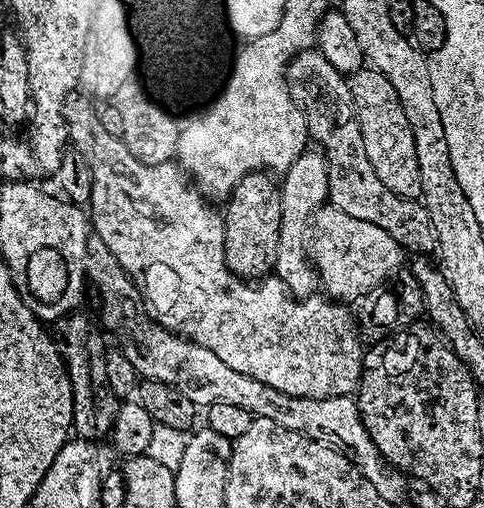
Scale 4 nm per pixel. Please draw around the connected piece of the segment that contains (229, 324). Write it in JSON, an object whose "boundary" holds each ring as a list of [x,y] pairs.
{"boundary":[[[71,95],[67,98],[63,105],[63,115],[67,123],[69,144],[77,153],[84,155],[84,159],[88,163],[88,171],[92,171],[92,195],[88,202],[89,222],[100,235],[100,239],[104,239],[104,247],[108,247],[108,251],[112,251],[112,255],[116,257],[120,267],[124,269],[135,283],[143,283],[142,281],[182,281],[182,294],[178,297],[178,306],[164,318],[165,324],[170,327],[177,327],[180,330],[181,336],[194,341],[197,345],[203,345],[208,351],[212,351],[212,355],[217,355],[220,359],[224,359],[224,363],[227,363],[228,367],[232,368],[232,371],[240,371],[240,375],[248,375],[258,382],[267,383],[282,394],[300,398],[342,397],[353,394],[357,390],[358,381],[361,377],[364,349],[363,346],[360,347],[360,341],[356,335],[352,317],[347,311],[349,308],[333,303],[320,295],[303,299],[291,297],[286,291],[286,285],[283,284],[277,275],[263,277],[258,284],[235,277],[232,270],[226,265],[226,256],[224,255],[223,214],[221,212],[213,213],[209,209],[211,206],[204,203],[203,198],[199,196],[197,190],[188,180],[187,174],[182,172],[174,161],[165,161],[159,165],[140,163],[140,159],[136,159],[132,155],[132,151],[128,151],[123,138],[116,135],[108,135],[108,131],[104,131],[104,127],[98,118],[98,109],[96,105],[93,105],[95,102],[89,96],[78,96]]]}

